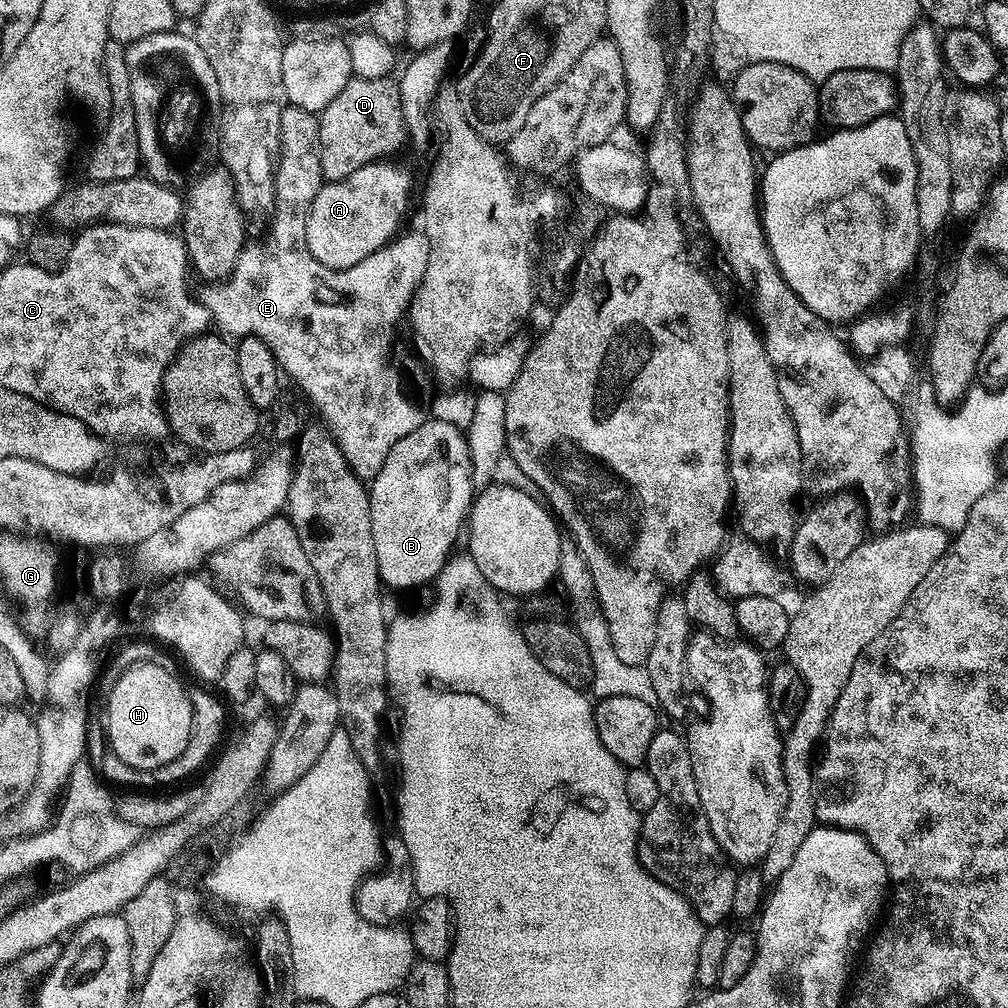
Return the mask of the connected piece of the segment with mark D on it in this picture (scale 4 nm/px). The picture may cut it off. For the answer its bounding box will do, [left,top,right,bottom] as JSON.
[319,78,402,181]

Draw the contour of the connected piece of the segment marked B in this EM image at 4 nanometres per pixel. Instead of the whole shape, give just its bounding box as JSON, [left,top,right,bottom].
[370,419,474,586]

